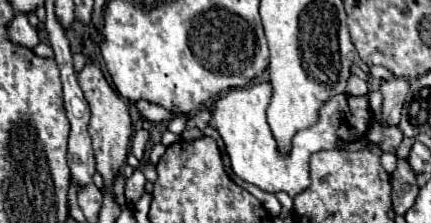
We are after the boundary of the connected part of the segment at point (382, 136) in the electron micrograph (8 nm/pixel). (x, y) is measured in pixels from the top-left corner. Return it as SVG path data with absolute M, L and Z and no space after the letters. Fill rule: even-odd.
M375 126L371 132L369 132L369 142L377 144L383 152L391 152L395 154L397 146L401 144L403 140L403 134L397 126L389 126L389 128L381 128L381 126Z

